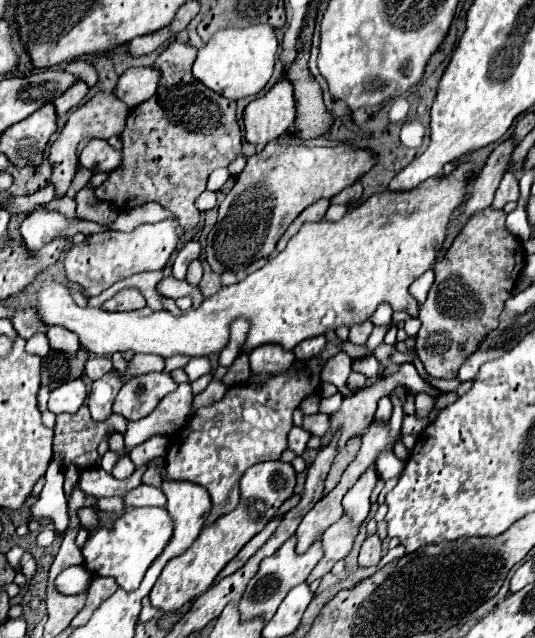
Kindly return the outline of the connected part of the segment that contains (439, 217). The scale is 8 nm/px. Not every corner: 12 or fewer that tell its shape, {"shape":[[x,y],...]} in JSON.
{"shape":[[474,164],[380,192],[174,318],[80,308],[38,314],[100,356],[208,356],[248,318],[248,352],[418,316]]}

